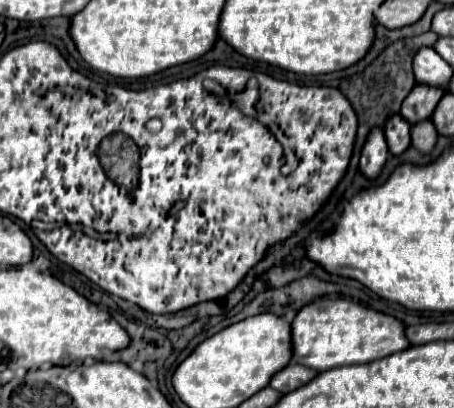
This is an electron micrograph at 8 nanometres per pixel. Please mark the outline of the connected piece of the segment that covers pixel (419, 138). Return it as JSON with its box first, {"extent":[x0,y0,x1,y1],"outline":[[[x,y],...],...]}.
{"extent":[411,120,437,152],"outline":[[[421,120],[411,128],[411,144],[421,152],[429,152],[435,146],[435,140],[437,130],[431,120]]]}

